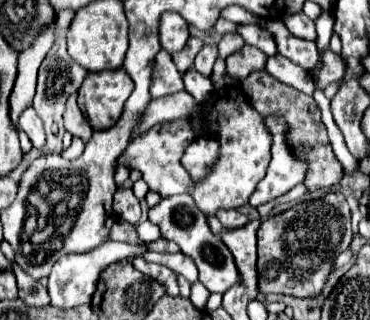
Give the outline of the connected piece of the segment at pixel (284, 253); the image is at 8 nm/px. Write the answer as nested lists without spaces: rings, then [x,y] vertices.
[[[331,192],[319,200],[301,202],[283,214],[269,216],[257,230],[257,284],[261,294],[287,294],[295,298],[319,296],[335,268],[335,256],[351,244],[351,214],[341,192]]]

